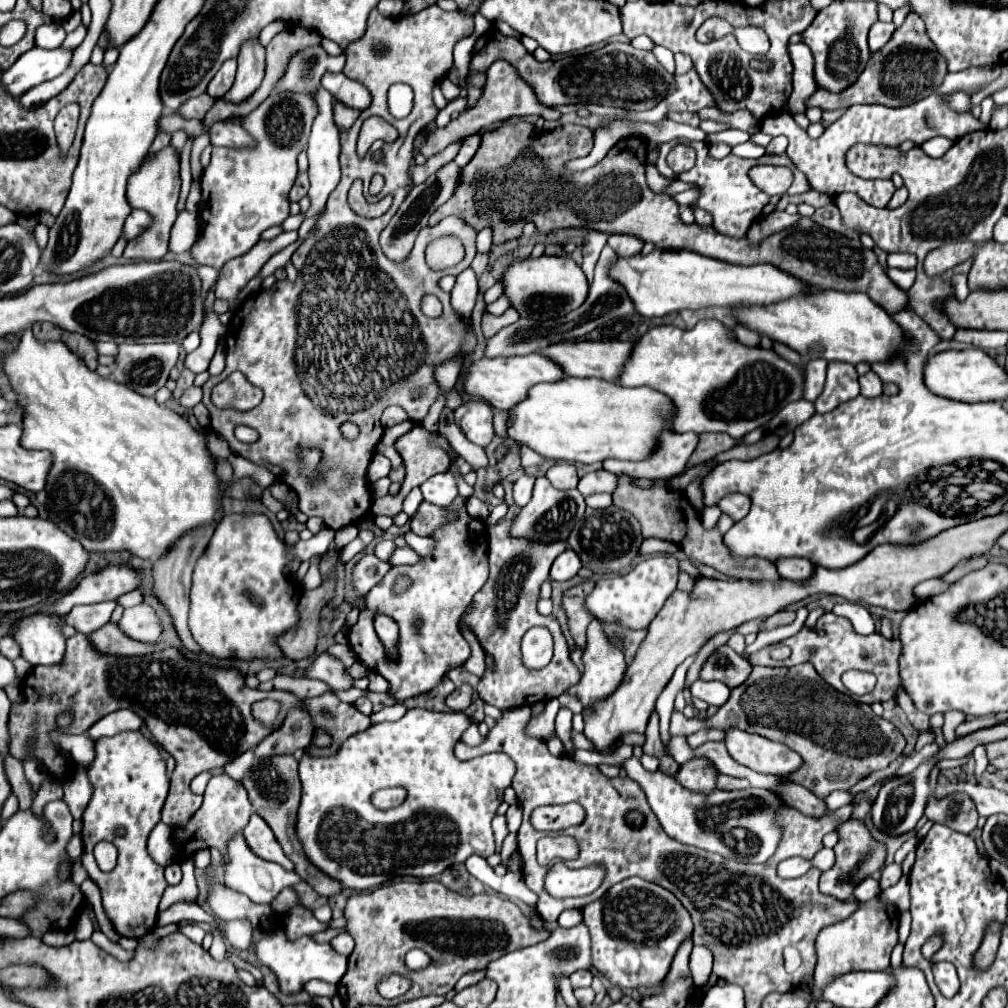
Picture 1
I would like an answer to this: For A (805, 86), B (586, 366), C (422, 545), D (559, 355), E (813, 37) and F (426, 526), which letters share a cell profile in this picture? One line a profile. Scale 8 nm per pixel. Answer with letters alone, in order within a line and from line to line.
A
B D
C
E
F

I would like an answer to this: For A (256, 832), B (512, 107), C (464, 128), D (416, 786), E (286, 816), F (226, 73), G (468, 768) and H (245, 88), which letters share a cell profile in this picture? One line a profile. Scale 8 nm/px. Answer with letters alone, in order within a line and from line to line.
A
B C
D G
E
F
H

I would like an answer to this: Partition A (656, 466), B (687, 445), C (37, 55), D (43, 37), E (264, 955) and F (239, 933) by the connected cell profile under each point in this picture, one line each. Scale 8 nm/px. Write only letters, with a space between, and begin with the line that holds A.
A B
C
D
E
F

